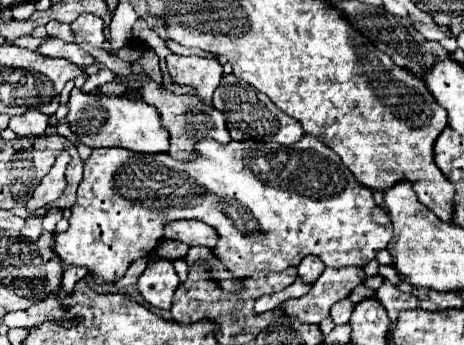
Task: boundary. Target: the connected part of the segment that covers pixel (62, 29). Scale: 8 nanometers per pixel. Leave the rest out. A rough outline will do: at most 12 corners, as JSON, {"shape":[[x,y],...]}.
{"shape":[[49,22],[47,34],[65,42],[75,42],[67,24]]}

